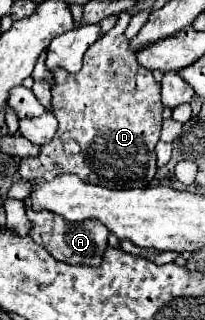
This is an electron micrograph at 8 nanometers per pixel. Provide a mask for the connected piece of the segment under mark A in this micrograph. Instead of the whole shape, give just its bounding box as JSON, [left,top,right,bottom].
[25,206,109,266]

